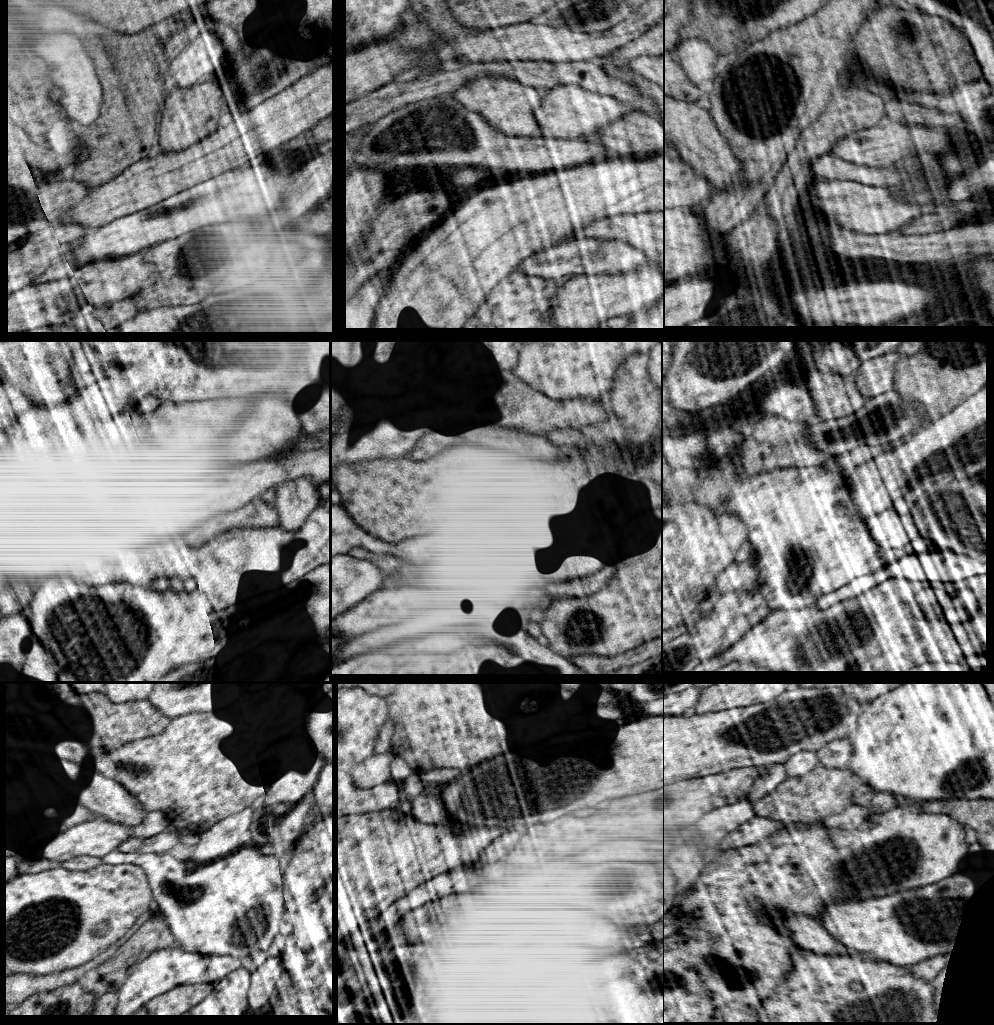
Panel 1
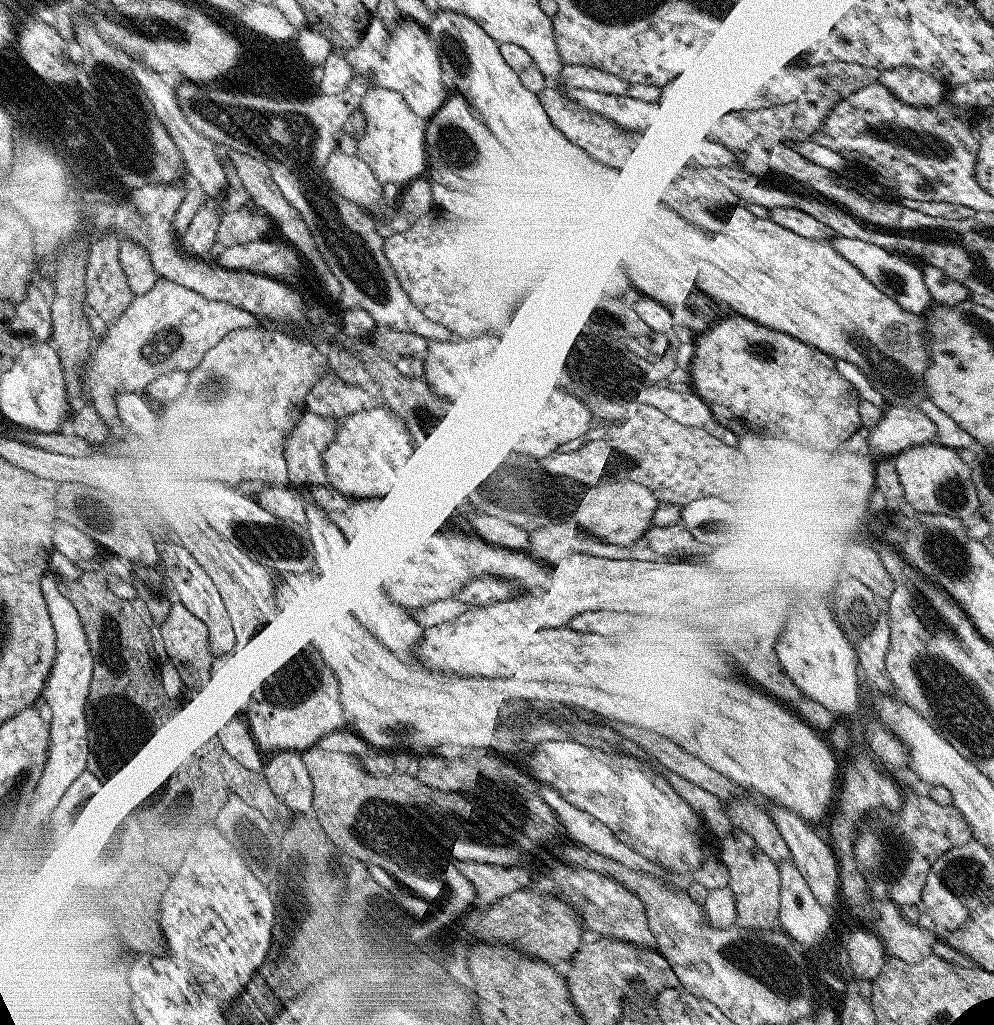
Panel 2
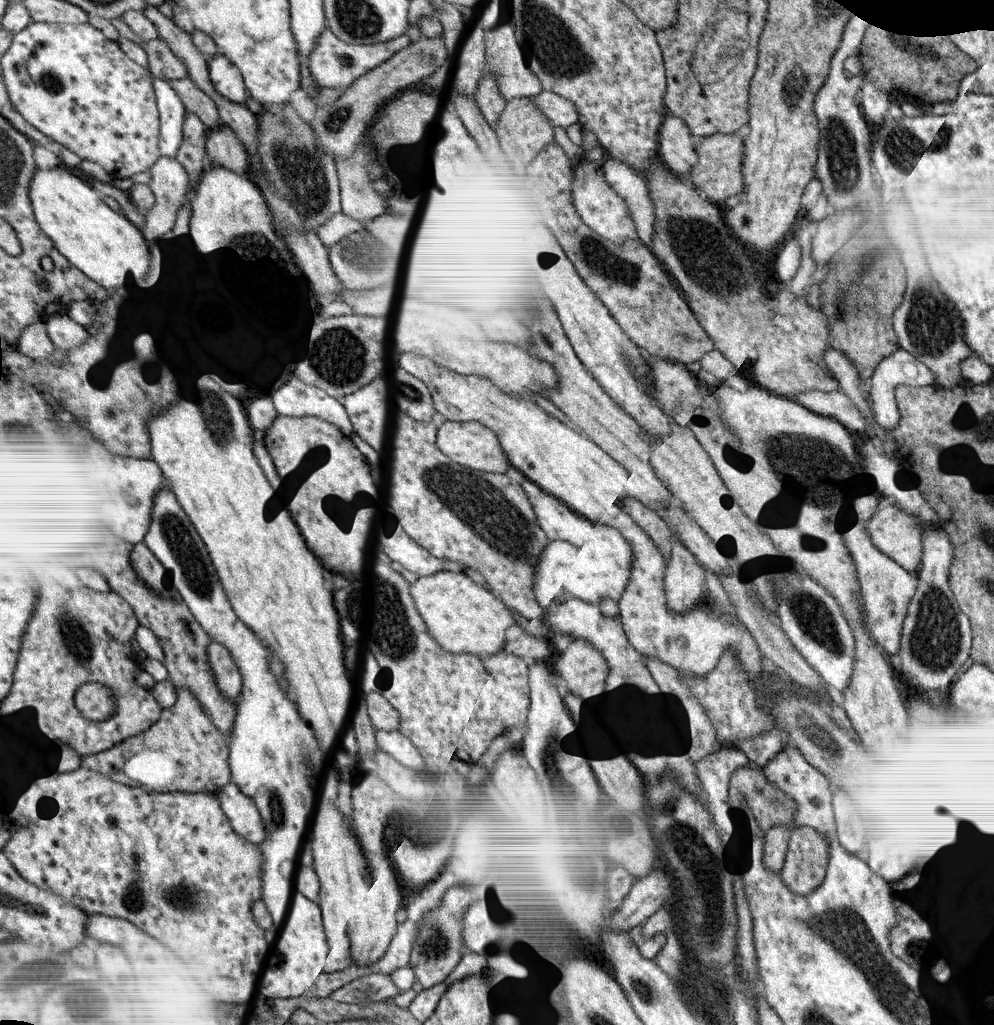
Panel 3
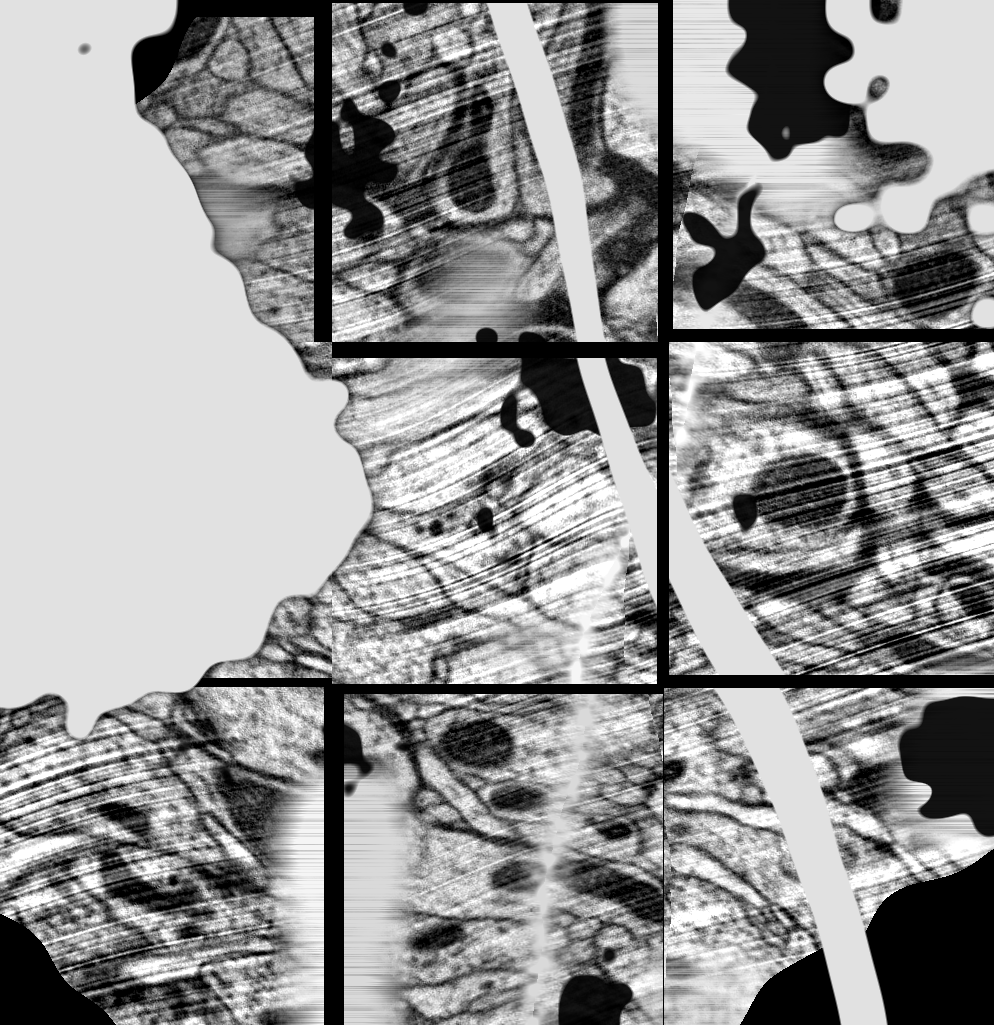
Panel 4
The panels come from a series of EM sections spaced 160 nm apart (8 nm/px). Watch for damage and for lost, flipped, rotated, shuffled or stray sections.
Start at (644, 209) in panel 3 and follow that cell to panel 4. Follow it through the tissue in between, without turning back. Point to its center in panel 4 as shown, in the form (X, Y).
(382, 278)

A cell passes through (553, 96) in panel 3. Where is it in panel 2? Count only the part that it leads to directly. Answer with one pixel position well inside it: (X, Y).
(720, 910)

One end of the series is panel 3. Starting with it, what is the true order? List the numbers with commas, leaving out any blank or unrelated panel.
3, 2, 4, 1

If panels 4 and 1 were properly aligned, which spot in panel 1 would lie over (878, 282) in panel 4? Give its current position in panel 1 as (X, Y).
(714, 116)

